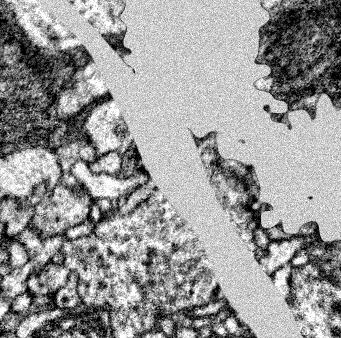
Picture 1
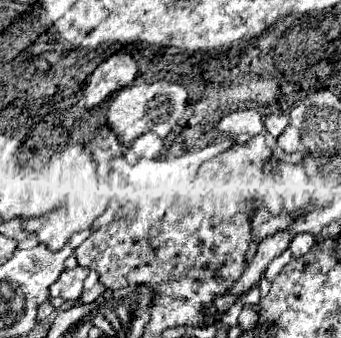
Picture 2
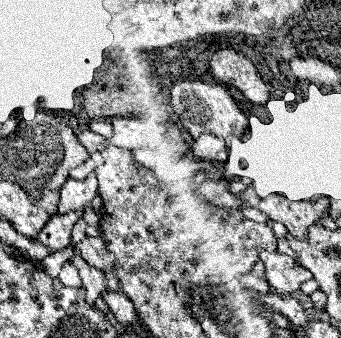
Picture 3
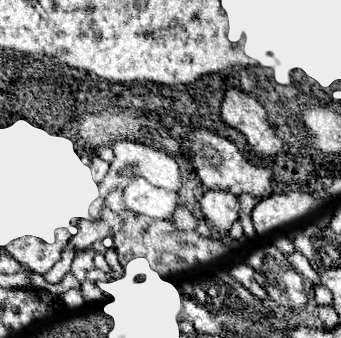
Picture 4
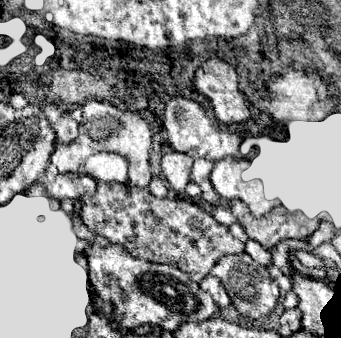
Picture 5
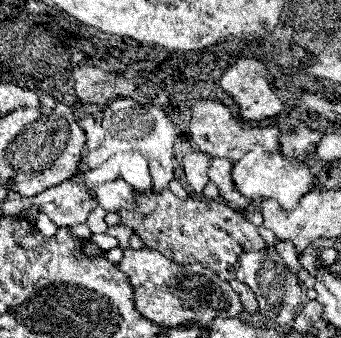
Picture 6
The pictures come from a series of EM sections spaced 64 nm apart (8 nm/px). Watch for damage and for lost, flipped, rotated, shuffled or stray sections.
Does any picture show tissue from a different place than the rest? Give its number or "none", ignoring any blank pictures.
none

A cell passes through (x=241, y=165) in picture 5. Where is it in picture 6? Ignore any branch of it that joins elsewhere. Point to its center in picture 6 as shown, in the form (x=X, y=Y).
(x=263, y=177)

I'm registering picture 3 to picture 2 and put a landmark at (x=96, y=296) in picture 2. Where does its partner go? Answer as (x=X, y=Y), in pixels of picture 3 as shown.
(x=252, y=289)

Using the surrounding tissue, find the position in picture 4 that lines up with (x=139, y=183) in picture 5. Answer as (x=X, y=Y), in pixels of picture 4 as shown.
(x=175, y=224)

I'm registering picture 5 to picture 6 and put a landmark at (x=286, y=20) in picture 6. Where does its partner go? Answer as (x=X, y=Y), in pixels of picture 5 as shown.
(x=254, y=21)

